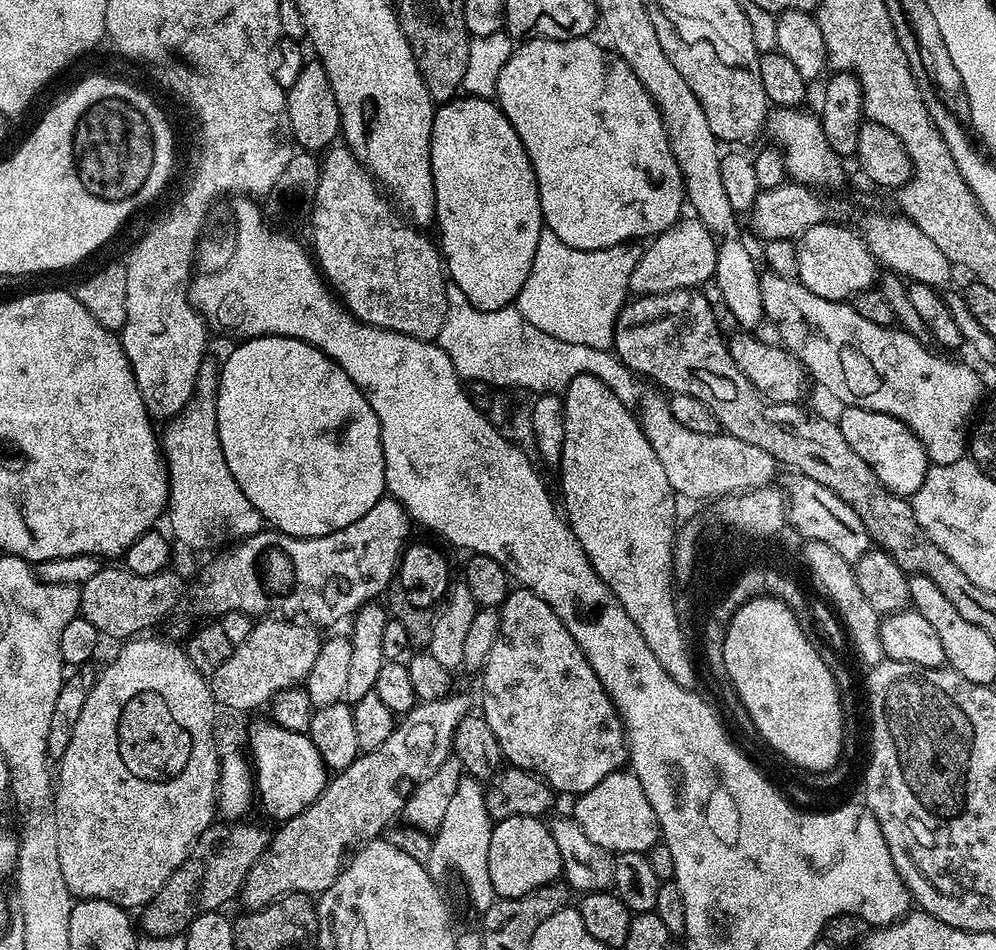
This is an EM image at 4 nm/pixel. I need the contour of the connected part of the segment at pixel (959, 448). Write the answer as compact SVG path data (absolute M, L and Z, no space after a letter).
M769 270L761 271L762 306L767 321L776 327L779 343L800 359L805 372L841 405L874 410L898 418L922 442L932 464L949 464L965 459L969 451L972 415L980 402L980 376L972 368L935 356L929 345L915 340L896 326L883 328L862 318L851 303L818 298L799 279L787 280Z

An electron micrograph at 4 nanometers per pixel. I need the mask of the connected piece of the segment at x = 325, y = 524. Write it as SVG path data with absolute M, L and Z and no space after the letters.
M253 336L241 339L237 344L240 345L219 365L216 410L218 439L222 444L222 452L234 482L242 488L242 494L250 498L251 505L258 510L265 525L287 536L295 536L298 540L325 536L358 522L358 518L362 518L366 510L373 508L386 496L382 438L378 418L370 402L366 402L356 383L346 374L346 370L339 368L321 348L316 348L312 344L289 336Z

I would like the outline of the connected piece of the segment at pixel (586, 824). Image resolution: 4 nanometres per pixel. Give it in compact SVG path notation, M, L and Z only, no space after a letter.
M628 770L611 772L594 790L586 790L575 797L576 812L574 818L578 826L582 826L582 834L590 838L590 842L598 842L606 851L619 854L622 852L649 852L655 844L661 843L660 823L654 814L654 806L650 806L650 798L646 798L646 790L638 782L638 778Z

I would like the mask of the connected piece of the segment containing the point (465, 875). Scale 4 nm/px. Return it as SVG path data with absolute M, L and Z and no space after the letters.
M464 774L458 782L458 790L451 797L443 815L441 826L432 836L431 867L444 868L452 864L454 871L460 875L464 888L468 891L468 900L482 914L492 905L494 893L490 882L488 859L490 858L490 834L493 819L486 810L485 785L469 774Z

